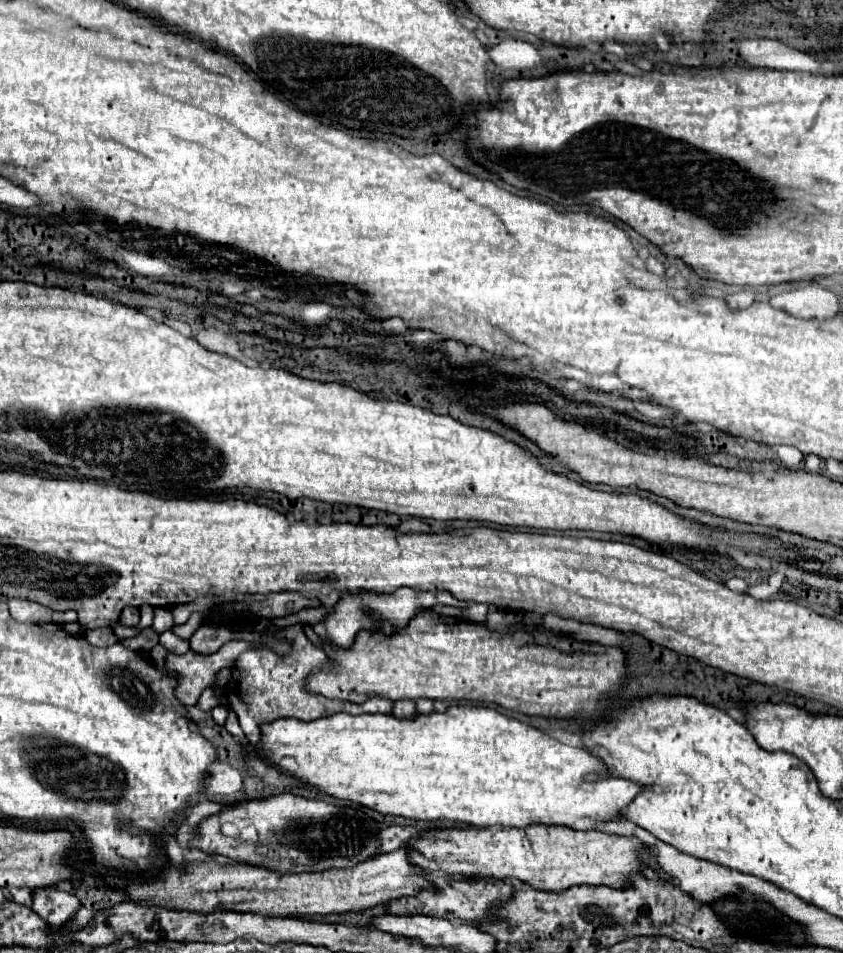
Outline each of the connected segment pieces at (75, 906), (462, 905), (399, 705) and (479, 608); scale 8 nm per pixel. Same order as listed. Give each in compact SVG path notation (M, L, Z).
M55 887L33 891L31 909L51 927L65 925L79 911L79 907L81 907L81 903L75 895L57 891Z
M435 873L429 875L429 881L435 885L433 889L421 889L413 897L403 897L397 901L391 901L389 911L399 913L399 915L431 915L431 917L443 917L443 919L461 919L467 923L477 923L481 921L489 909L503 899L509 899L513 893L513 885L501 881L501 879L489 879L489 877L477 877L477 879L455 879L451 875Z
M399 699L399 701L395 701L395 703L393 703L393 715L395 715L395 717L405 717L405 719L415 717L415 715L417 715L415 703L413 703L411 699Z
M471 603L467 609L457 609L457 607L435 607L437 613L441 615L451 615L451 617L459 617L459 619L469 619L469 621L477 621L481 623L487 617L487 605L481 603Z

